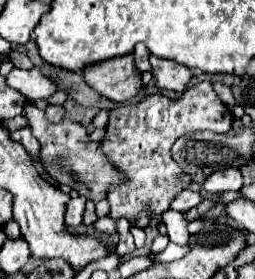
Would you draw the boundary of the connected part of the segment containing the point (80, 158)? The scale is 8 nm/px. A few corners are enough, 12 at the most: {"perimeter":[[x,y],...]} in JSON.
{"perimeter":[[25,100],[41,162],[93,202],[123,174],[73,118],[47,122]]}

